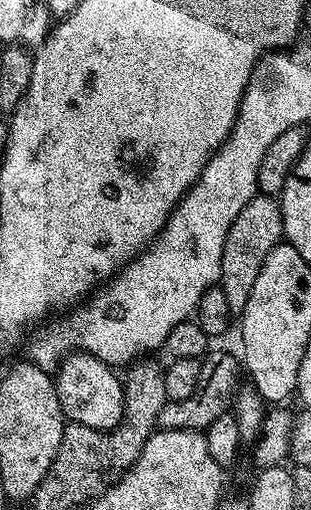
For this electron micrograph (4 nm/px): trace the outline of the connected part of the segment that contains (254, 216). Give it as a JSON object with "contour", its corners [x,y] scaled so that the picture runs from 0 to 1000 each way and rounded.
{"contour":[[[833,378],[810,394],[797,394],[797,402],[785,402],[785,410],[772,410],[772,425],[759,425],[759,433],[746,433],[746,449],[733,449],[720,504],[707,504],[707,561],[720,567],[743,620],[775,620],[797,598],[810,559],[823,559],[823,535],[836,535],[836,520],[849,520],[862,496],[875,496],[875,488],[910,469],[907,402],[884,384]]]}

